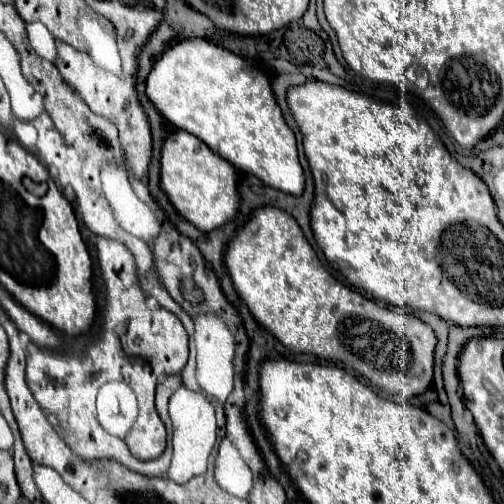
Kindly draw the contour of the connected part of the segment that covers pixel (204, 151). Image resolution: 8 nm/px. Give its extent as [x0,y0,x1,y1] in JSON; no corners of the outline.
[162,131,240,231]

